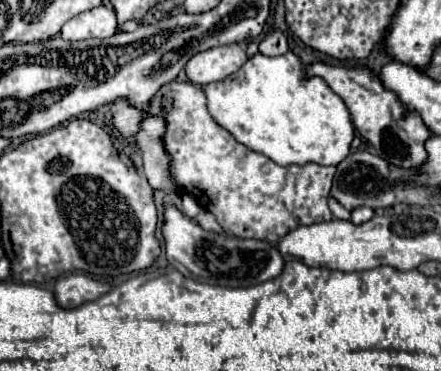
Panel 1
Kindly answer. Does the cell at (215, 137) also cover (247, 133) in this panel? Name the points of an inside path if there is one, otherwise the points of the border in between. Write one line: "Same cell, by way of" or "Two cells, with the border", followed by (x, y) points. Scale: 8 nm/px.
Two cells, with the border (207, 99), (208, 112), (218, 126), (227, 130), (236, 142), (243, 144), (254, 152), (264, 154), (264, 156), (275, 162)

